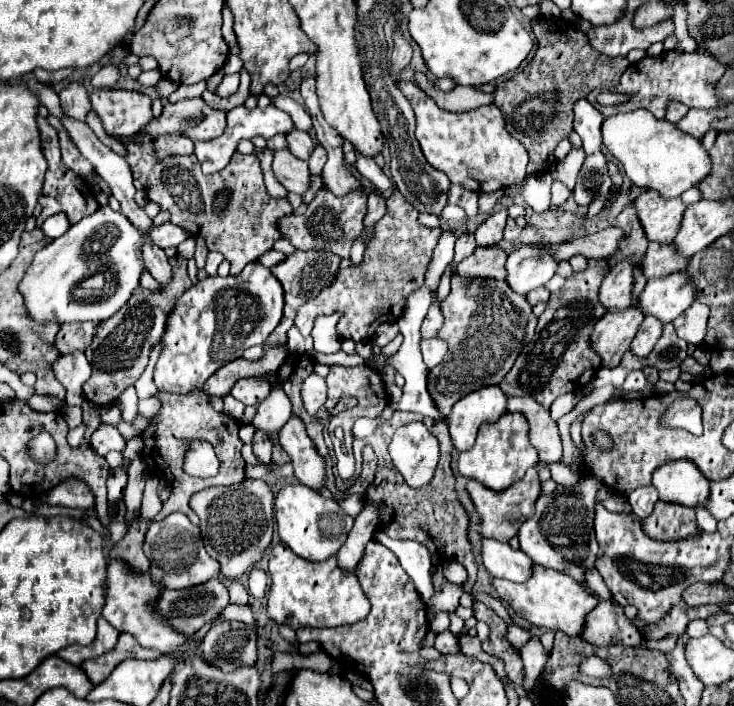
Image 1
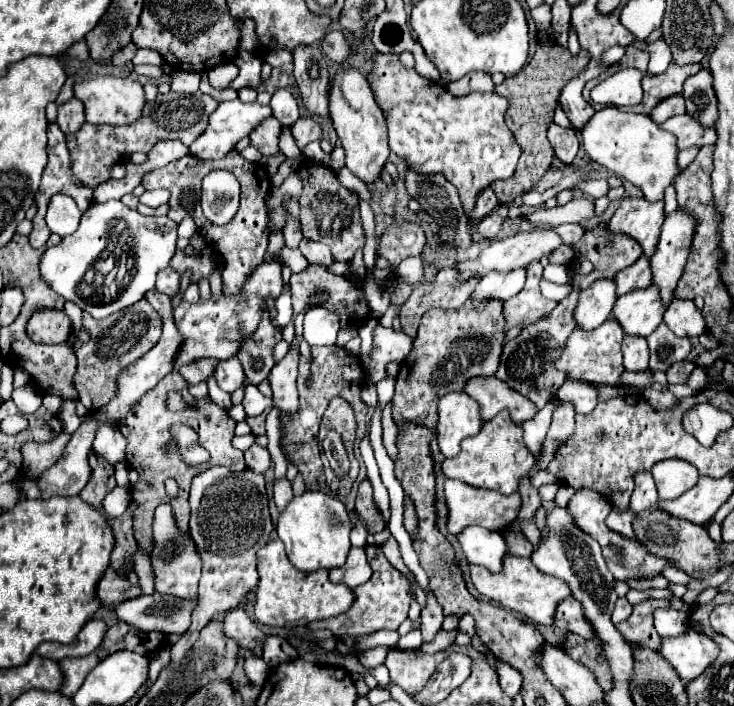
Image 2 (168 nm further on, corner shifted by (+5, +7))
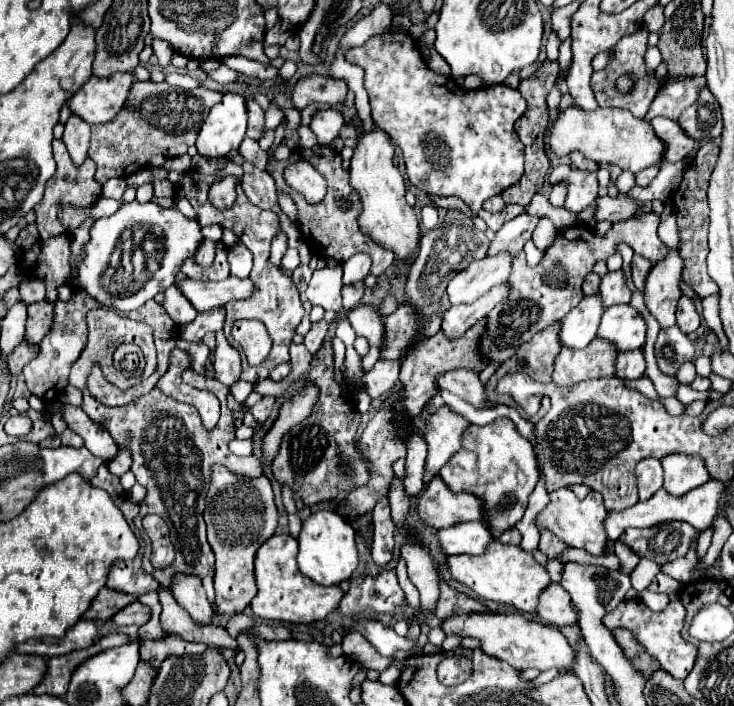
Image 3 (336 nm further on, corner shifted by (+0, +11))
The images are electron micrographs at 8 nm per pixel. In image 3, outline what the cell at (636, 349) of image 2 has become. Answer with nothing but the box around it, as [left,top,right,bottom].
[617,349,645,379]

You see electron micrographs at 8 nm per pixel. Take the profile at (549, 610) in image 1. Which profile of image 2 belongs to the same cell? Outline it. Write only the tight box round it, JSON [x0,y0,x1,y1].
[470,553,570,625]

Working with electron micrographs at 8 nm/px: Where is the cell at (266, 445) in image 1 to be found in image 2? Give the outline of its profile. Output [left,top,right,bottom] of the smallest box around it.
[246,411,268,435]

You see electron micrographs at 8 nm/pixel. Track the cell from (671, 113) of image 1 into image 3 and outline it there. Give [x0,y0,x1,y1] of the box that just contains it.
[644,77,705,121]

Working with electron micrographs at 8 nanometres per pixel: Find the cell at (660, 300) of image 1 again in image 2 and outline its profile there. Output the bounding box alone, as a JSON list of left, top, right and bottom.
[612,285,664,337]

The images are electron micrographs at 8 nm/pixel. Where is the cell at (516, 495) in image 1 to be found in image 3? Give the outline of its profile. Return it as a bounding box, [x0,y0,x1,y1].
[417,477,485,529]

